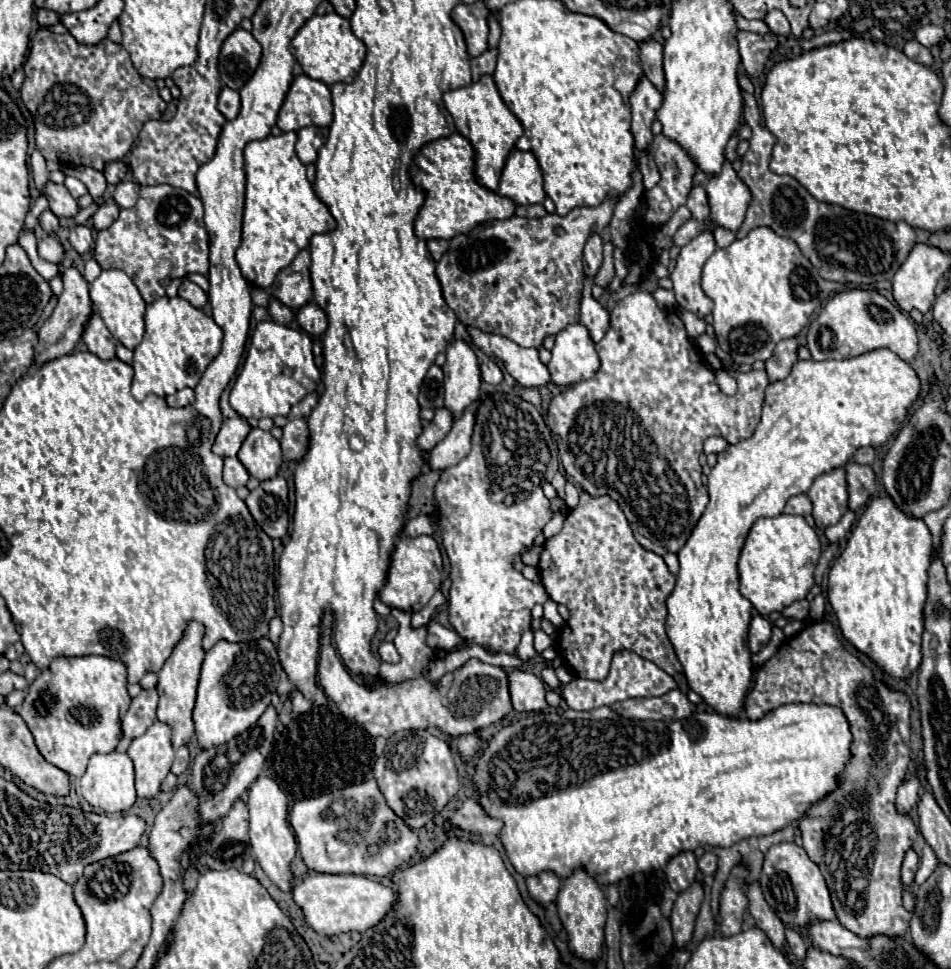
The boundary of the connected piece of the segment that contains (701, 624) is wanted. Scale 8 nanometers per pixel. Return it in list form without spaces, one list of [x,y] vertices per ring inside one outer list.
[[[873,350],[873,352],[867,352],[867,354],[861,354],[859,358],[849,358],[849,360],[823,360],[823,362],[815,362],[815,360],[799,360],[791,374],[785,378],[785,380],[779,380],[779,382],[771,382],[765,390],[765,404],[763,404],[763,414],[761,414],[761,420],[759,420],[759,426],[755,428],[753,436],[747,438],[747,440],[741,440],[733,446],[729,446],[727,450],[719,452],[717,456],[717,464],[711,468],[711,474],[709,474],[709,504],[703,512],[703,516],[699,518],[693,534],[689,536],[687,544],[679,550],[679,574],[677,574],[677,584],[675,584],[675,590],[673,594],[667,598],[667,636],[675,648],[675,654],[679,658],[679,662],[683,664],[683,672],[687,676],[687,682],[689,682],[689,688],[695,690],[709,706],[713,706],[719,714],[727,714],[727,716],[737,716],[737,712],[741,710],[743,706],[743,700],[745,700],[745,692],[749,688],[749,682],[751,682],[751,676],[753,676],[753,662],[751,662],[751,652],[749,652],[749,646],[747,646],[747,632],[749,632],[749,622],[751,622],[751,612],[753,612],[753,606],[747,598],[741,596],[739,592],[739,570],[737,570],[737,562],[739,562],[739,556],[741,556],[741,550],[743,550],[743,544],[745,544],[745,538],[751,530],[751,526],[755,524],[755,520],[759,520],[761,516],[779,516],[783,514],[783,508],[785,508],[785,502],[791,498],[791,496],[797,496],[797,494],[803,494],[809,490],[809,486],[813,484],[813,480],[825,472],[831,472],[835,468],[843,468],[851,458],[853,458],[853,452],[861,446],[881,446],[885,444],[903,424],[903,420],[907,418],[907,410],[909,406],[915,402],[919,394],[919,378],[917,374],[913,372],[913,368],[903,362],[897,354],[893,354],[891,350]]]

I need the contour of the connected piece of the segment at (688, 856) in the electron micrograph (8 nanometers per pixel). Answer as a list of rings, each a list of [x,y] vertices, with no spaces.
[[[679,852],[677,856],[673,856],[673,860],[669,860],[665,868],[665,874],[673,892],[683,892],[685,888],[689,888],[697,874],[697,860],[693,852]]]

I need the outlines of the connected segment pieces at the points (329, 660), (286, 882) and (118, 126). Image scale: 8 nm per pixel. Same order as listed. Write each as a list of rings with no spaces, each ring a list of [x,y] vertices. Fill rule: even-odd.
[[[329,640],[321,642],[321,660],[319,660],[319,686],[339,712],[347,718],[353,718],[357,724],[375,736],[389,738],[399,730],[419,730],[419,728],[439,728],[449,736],[471,734],[481,728],[487,728],[499,722],[513,710],[509,700],[509,678],[507,672],[499,666],[489,666],[479,660],[469,660],[463,668],[443,676],[443,688],[433,688],[429,680],[417,678],[407,680],[399,686],[383,684],[381,688],[369,688],[351,678],[343,662],[339,660],[333,644]]]
[[[259,776],[247,792],[247,808],[249,808],[249,842],[253,848],[253,856],[263,868],[263,872],[271,878],[271,882],[279,886],[283,892],[289,892],[291,890],[289,864],[297,854],[297,842],[287,822],[287,796],[283,794],[283,790],[277,786],[275,780]]]
[[[39,28],[25,62],[25,82],[21,86],[21,98],[35,120],[37,148],[45,160],[55,160],[61,166],[89,166],[103,170],[105,164],[123,160],[131,150],[147,120],[161,118],[165,102],[153,80],[143,78],[129,60],[123,44],[115,44],[109,38],[97,44],[81,44],[71,34],[55,34],[47,28]]]

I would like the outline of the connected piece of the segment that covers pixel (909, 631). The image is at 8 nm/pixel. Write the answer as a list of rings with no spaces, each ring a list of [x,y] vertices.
[[[873,498],[859,516],[845,550],[829,570],[827,598],[837,614],[843,636],[871,660],[875,660],[891,676],[911,676],[921,664],[921,634],[923,634],[923,606],[927,598],[927,568],[933,542],[931,532],[923,520],[905,516],[893,504],[893,498]]]

